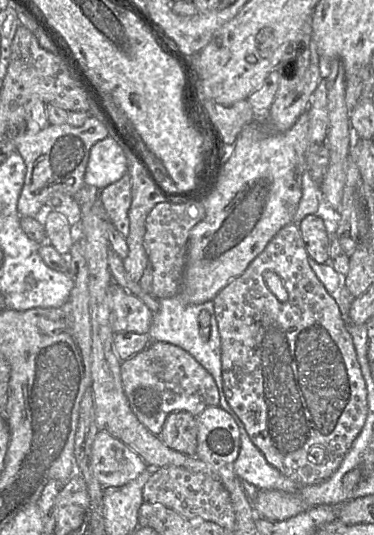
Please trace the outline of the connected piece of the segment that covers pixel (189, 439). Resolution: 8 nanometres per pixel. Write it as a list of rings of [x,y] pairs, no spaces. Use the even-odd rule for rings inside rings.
[[[186,411],[172,412],[158,436],[165,445],[179,453],[195,456],[197,449],[196,417]]]

